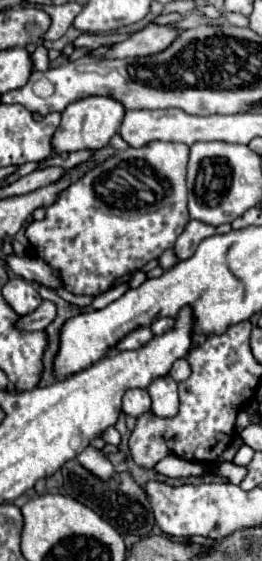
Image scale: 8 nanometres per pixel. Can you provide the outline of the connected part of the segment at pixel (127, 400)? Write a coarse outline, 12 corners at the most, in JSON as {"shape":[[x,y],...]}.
{"shape":[[128,389],[122,411],[132,417],[150,411],[146,389]]}

